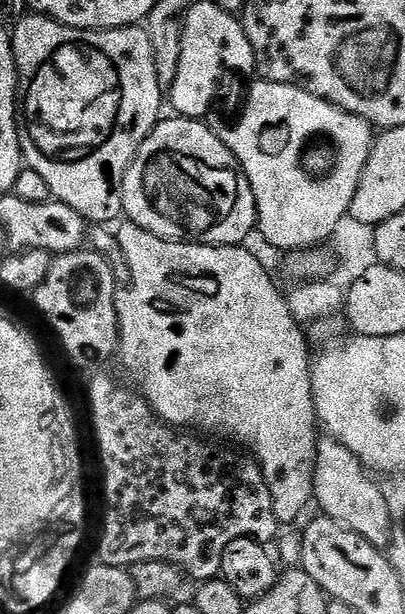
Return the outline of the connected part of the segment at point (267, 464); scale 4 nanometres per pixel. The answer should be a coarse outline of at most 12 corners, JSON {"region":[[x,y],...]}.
{"region":[[115,235],[119,357],[166,423],[314,503],[306,329],[245,246]]}

